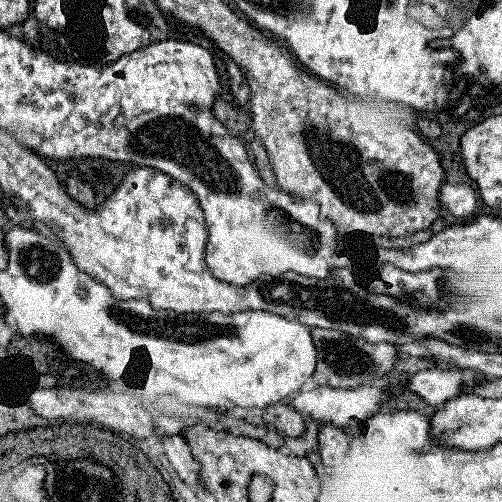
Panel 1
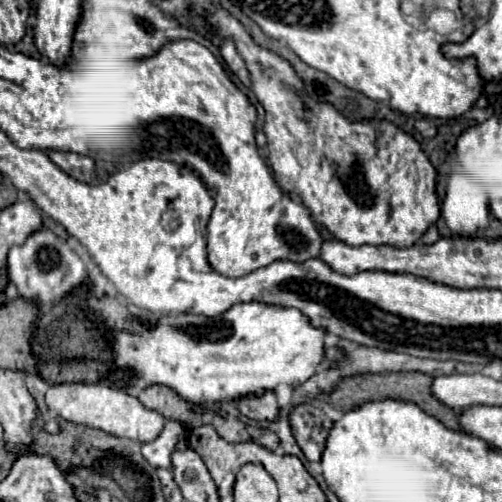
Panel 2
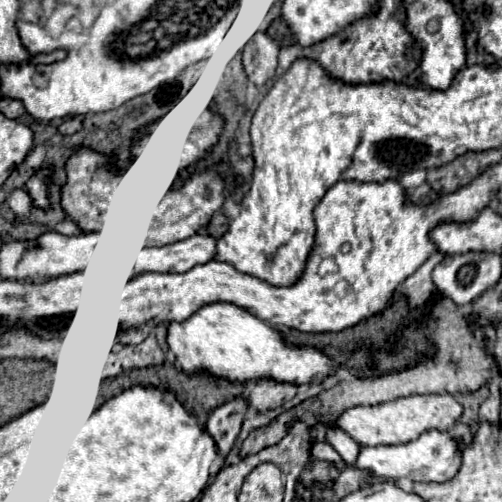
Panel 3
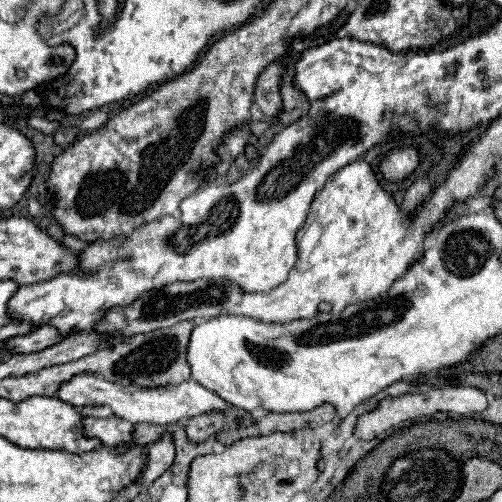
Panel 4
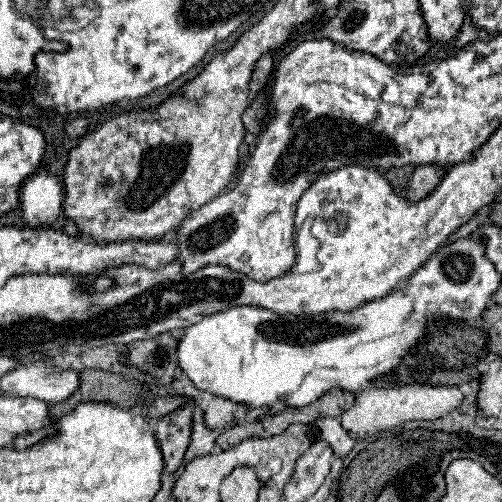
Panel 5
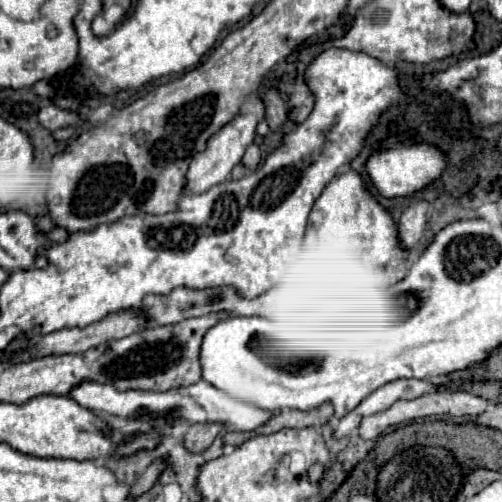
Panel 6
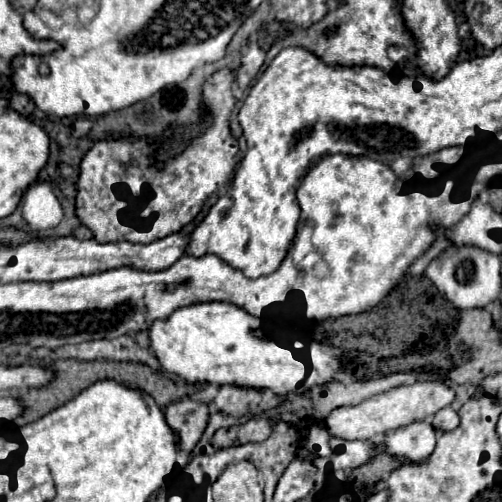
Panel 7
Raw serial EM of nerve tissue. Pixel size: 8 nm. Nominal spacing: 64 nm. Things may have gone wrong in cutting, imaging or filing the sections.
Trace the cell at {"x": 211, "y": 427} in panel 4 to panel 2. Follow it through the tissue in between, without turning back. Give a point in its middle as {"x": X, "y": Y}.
{"x": 265, "y": 408}

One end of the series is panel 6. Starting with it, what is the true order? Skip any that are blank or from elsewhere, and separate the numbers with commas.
6, 4, 1, 5, 2, 7, 3

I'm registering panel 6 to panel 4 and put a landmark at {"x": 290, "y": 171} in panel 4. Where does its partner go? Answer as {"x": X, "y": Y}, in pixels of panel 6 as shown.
{"x": 285, "y": 175}

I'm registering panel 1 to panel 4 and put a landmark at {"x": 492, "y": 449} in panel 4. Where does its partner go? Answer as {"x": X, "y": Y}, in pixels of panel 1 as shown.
{"x": 17, "y": 453}

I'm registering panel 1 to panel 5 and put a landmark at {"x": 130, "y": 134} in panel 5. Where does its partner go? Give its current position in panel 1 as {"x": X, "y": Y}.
{"x": 371, "y": 134}

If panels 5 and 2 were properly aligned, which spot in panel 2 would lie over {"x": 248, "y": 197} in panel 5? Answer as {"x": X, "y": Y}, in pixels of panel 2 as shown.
{"x": 262, "y": 198}

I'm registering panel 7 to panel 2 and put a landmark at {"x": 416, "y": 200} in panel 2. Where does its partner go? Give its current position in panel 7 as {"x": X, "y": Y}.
{"x": 92, "y": 198}

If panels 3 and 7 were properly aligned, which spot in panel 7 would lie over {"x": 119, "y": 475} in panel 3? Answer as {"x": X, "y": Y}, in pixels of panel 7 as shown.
{"x": 102, "y": 458}

